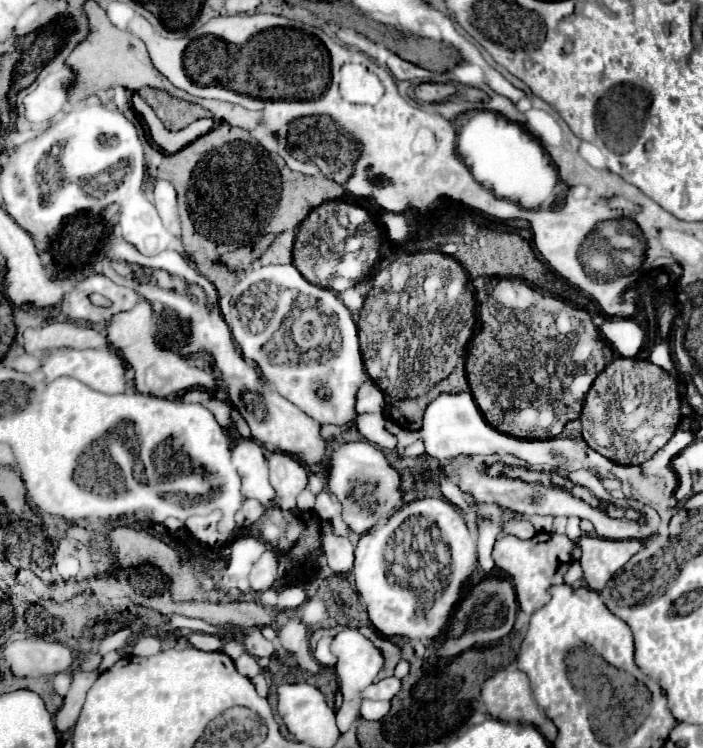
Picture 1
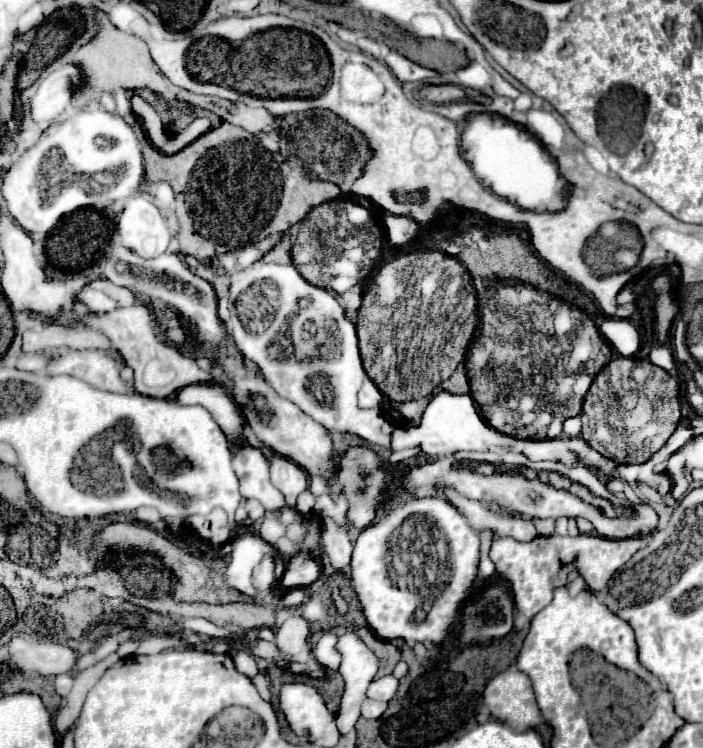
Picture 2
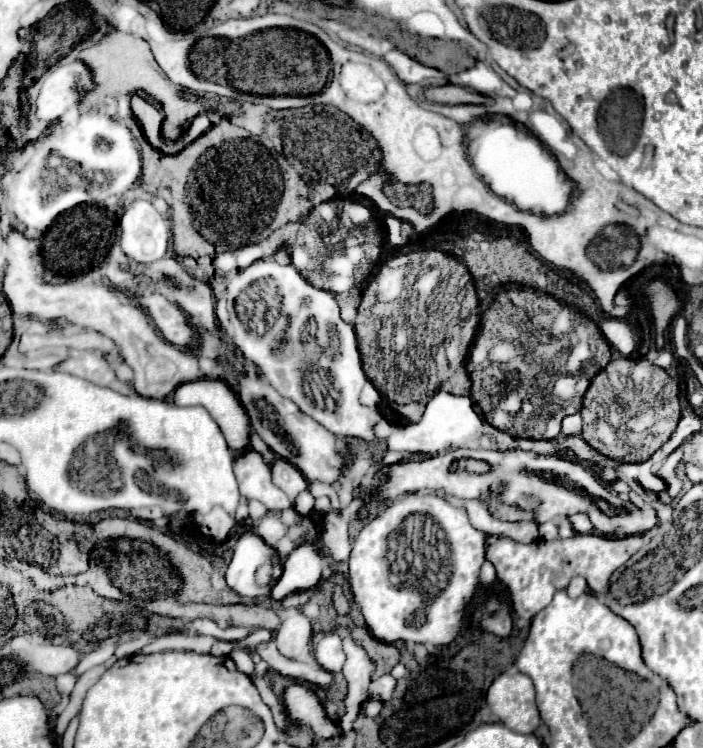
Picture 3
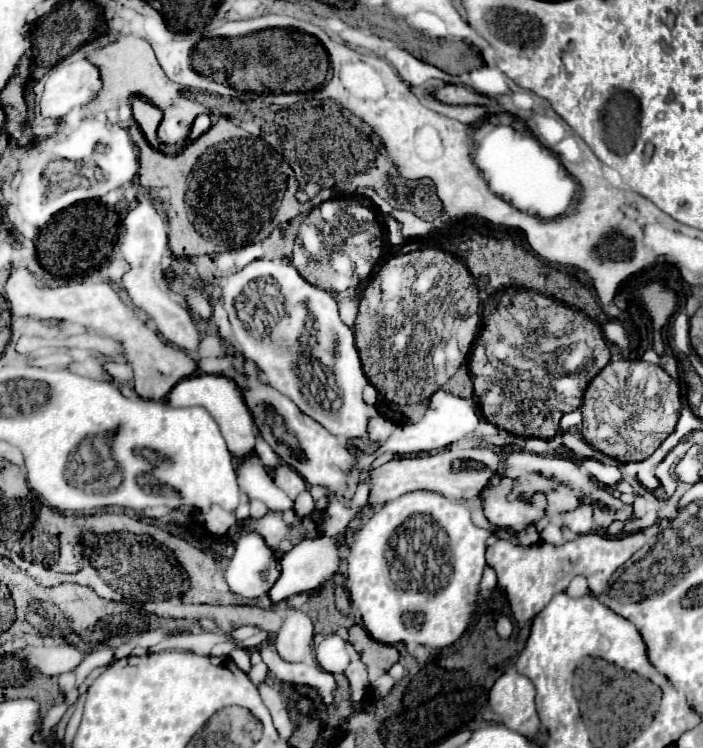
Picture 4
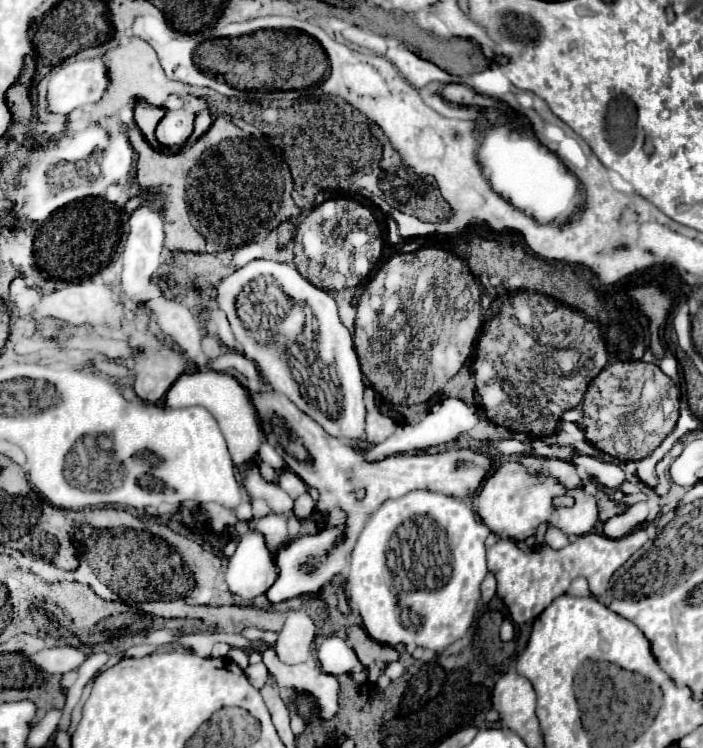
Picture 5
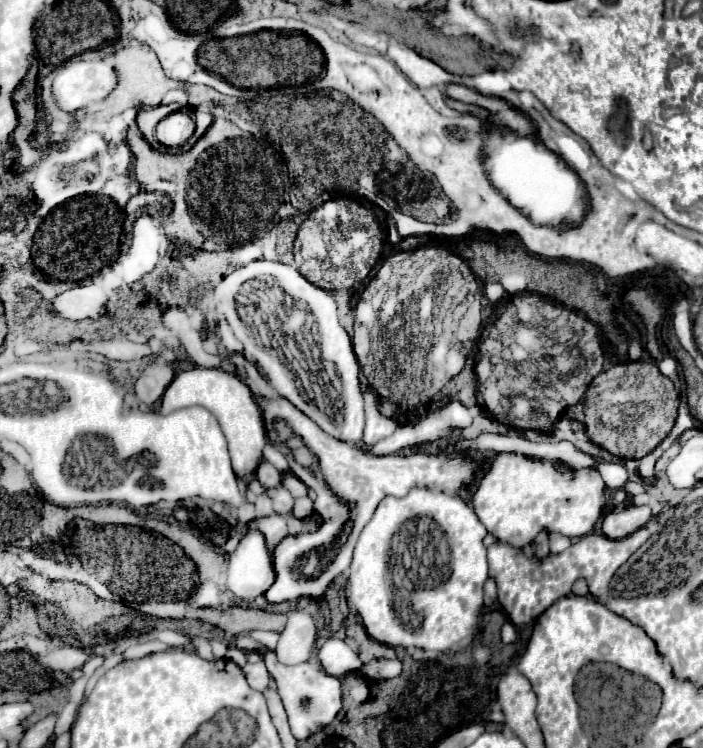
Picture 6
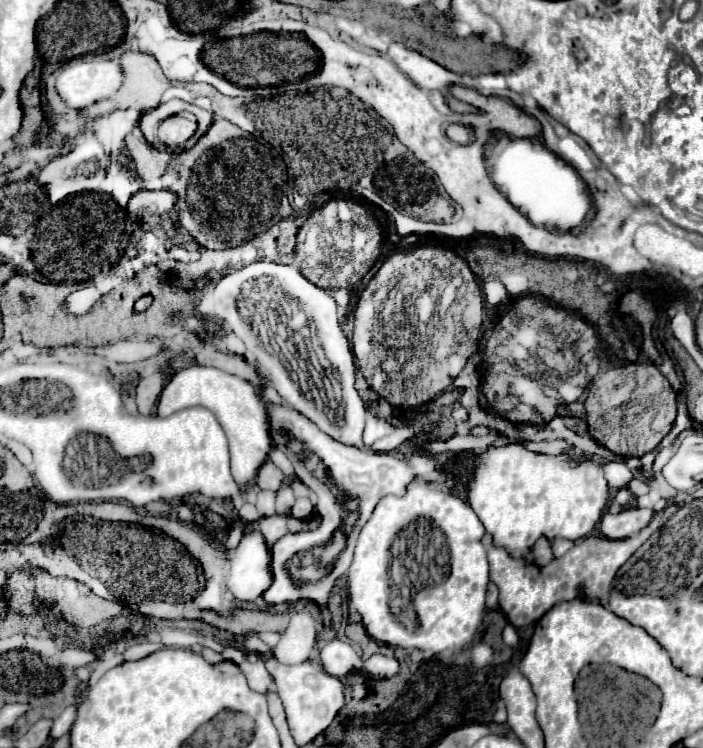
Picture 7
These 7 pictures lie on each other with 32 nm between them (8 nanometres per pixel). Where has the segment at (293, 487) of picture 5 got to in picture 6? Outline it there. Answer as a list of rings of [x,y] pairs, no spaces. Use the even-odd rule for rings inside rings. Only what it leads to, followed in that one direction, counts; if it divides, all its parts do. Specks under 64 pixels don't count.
[[[290,472],[284,474],[284,478],[282,478],[282,486],[284,486],[294,498],[298,498],[298,496],[302,496],[302,494],[308,492],[308,488],[304,486],[304,482],[302,482],[300,478],[296,478],[294,474],[290,474]]]

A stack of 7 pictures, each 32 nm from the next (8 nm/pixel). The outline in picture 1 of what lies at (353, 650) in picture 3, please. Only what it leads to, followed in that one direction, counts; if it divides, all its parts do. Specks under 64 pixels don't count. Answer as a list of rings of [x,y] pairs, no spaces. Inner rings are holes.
[[[344,626],[334,636],[330,650],[338,658],[338,662],[336,662],[336,674],[340,678],[340,688],[342,688],[342,694],[344,694],[344,704],[342,704],[340,712],[336,714],[336,722],[338,722],[340,732],[346,732],[354,724],[354,720],[358,718],[358,712],[360,712],[360,698],[358,698],[358,694],[366,686],[370,686],[374,682],[374,678],[378,676],[378,672],[384,666],[384,656],[360,630],[348,628],[348,626]]]

